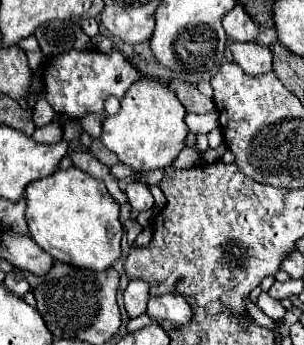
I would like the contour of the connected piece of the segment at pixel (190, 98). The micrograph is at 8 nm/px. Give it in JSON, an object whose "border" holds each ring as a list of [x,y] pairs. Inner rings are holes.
{"border":[[[172,81],[168,87],[176,93],[178,101],[186,107],[188,113],[210,113],[210,111],[216,109],[216,107],[214,107],[214,101],[208,99],[208,97],[204,97],[204,95],[202,95],[194,85],[190,85],[190,83]]]}

